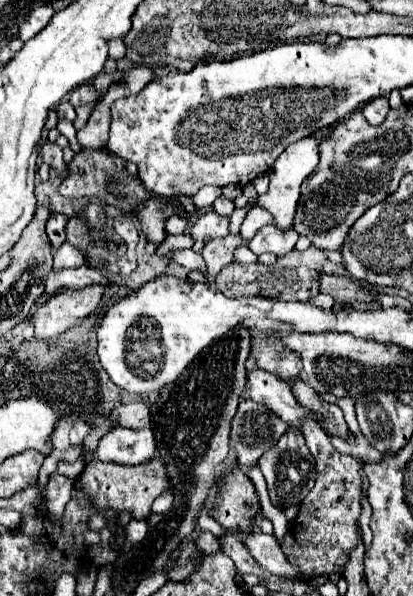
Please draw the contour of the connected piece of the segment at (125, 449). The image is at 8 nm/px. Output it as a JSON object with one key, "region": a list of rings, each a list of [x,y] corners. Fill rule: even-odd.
{"region":[[[116,426],[106,436],[102,436],[98,450],[94,454],[86,452],[86,462],[90,460],[114,460],[116,464],[146,464],[156,450],[154,434],[150,428],[134,430]]]}

